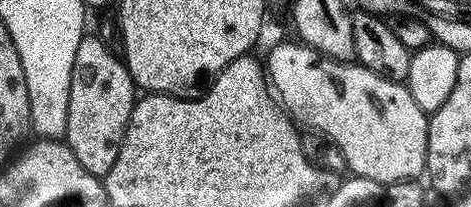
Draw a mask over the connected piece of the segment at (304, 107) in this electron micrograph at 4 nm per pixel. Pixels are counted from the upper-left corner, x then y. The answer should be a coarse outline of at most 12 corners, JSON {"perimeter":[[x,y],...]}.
{"perimeter":[[295,41],[265,58],[296,124],[380,185],[427,169],[403,83]]}

